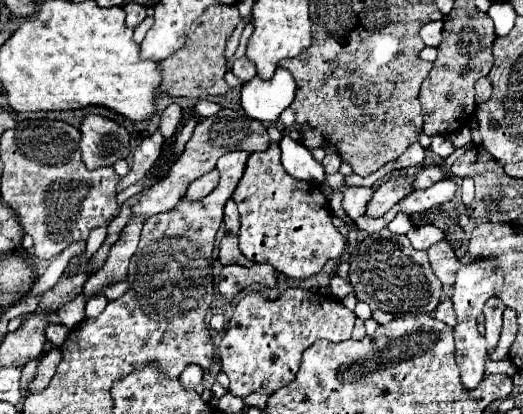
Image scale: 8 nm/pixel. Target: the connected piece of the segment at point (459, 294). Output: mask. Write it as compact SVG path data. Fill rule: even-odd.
M475 260L471 264L465 264L457 272L457 280L455 280L453 294L451 294L451 302L455 308L455 316L457 316L457 324L453 328L453 332L455 332L455 362L461 370L461 384L467 390L473 390L479 386L479 382L483 380L483 370L485 370L485 360L487 360L487 342L477 332L477 318L483 310L485 300L495 296L495 292L499 290L501 284L503 284L503 278L499 278L499 274L493 272L491 260Z

